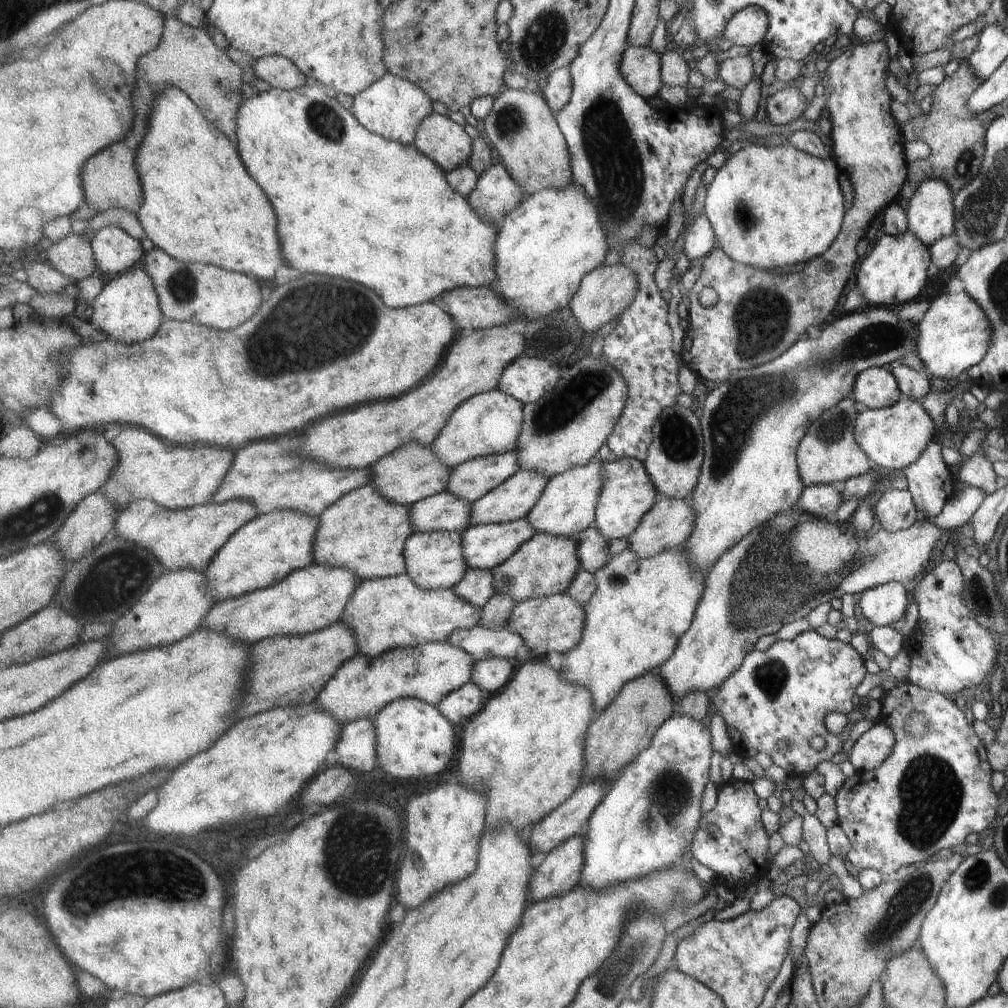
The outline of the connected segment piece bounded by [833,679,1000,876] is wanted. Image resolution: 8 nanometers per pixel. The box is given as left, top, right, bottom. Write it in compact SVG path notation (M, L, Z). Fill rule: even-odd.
M906 679L901 681L901 684L897 686L887 686L885 696L880 700L880 719L885 726L891 728L893 732L893 746L889 751L889 754L880 762L873 770L865 771L864 773L856 773L851 778L845 779L841 784L842 788L835 794L833 801L835 802L835 810L837 815L836 825L843 831L843 834L847 836L849 840L849 850L847 851L846 861L848 868L853 872L859 872L863 868L871 868L875 872L879 872L881 876L887 876L891 872L895 872L897 868L905 866L905 864L920 864L934 858L935 852L939 852L942 848L952 848L957 844L961 844L964 838L971 833L982 832L986 830L987 826L995 820L995 812L998 806L999 793L991 790L991 767L986 759L986 746L981 743L981 740L973 733L973 727L971 726L971 719L968 715L963 715L961 710L957 708L954 700L948 696L942 694L931 694L927 690L921 690L914 684ZM911 712L920 712L927 723L925 728L925 734L923 736L909 736L903 728L905 718L911 714Z

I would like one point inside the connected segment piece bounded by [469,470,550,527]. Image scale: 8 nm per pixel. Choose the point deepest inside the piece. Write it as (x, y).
(513, 500)

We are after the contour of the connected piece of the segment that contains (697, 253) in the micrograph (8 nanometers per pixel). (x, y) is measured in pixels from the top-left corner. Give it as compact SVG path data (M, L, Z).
M704 213L697 214L684 236L684 255L691 263L698 263L715 246L711 224Z

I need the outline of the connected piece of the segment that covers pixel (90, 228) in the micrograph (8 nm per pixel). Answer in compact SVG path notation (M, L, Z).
M112 208L106 211L101 211L95 217L91 218L87 222L86 233L90 237L107 226L120 226L133 235L133 238L137 240L143 240L148 238L148 232L143 228L141 221L139 220L138 213L129 210L128 208Z

